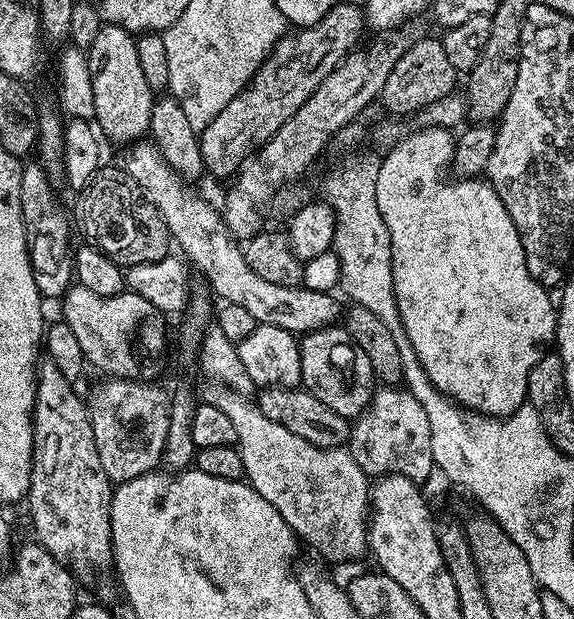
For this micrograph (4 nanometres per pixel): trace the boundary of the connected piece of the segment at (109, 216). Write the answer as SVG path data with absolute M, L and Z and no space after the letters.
M100 167L92 178L90 184L82 189L79 200L79 224L83 227L83 232L88 236L90 243L98 248L100 252L111 257L120 266L130 266L132 264L156 263L158 260L169 256L167 247L172 247L173 237L167 230L167 224L163 221L163 215L158 208L151 204L150 200L144 196L139 189L139 183L123 171L122 167L107 168Z

